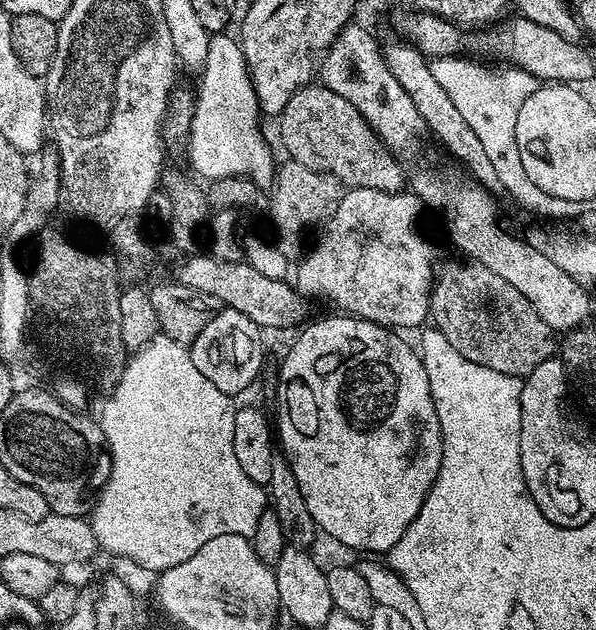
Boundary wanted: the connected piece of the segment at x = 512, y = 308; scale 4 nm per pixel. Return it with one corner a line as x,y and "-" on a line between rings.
457,259
436,268
433,286
429,288
429,319
435,330
443,333
467,361
495,369
495,373
524,377
533,372
535,365
550,359
555,351
555,335
547,321
535,313
531,301
515,285
503,281
499,273

